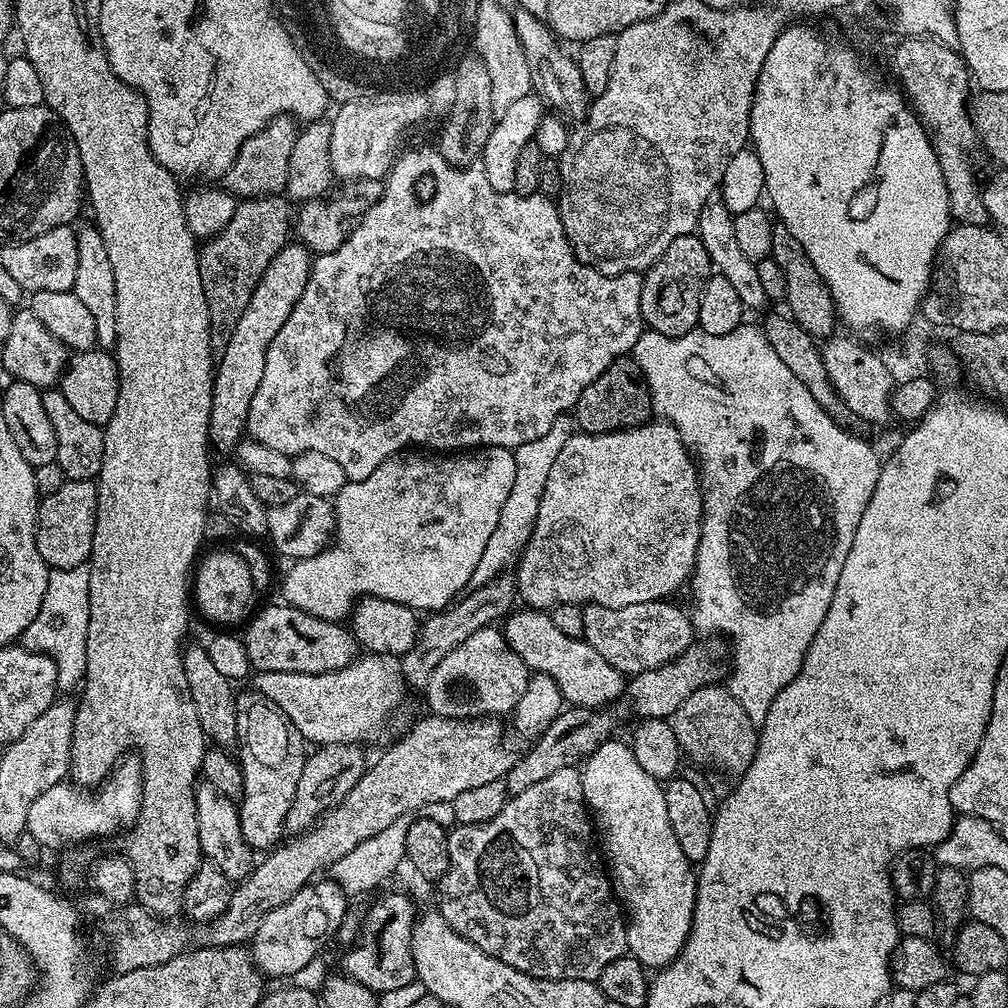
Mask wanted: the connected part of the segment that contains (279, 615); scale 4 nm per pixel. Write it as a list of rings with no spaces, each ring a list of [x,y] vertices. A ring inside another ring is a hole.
[[[287,602],[279,603],[266,605],[260,613],[257,611],[247,621],[248,629],[242,632],[246,654],[257,673],[296,671],[326,674],[327,671],[342,670],[342,666],[356,659],[356,637],[343,623],[314,618],[314,614],[306,614],[306,610],[298,610]]]

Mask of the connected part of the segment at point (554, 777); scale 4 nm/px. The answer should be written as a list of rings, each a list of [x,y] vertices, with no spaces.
[[[575,767],[557,770],[522,794],[511,797],[504,809],[494,818],[481,824],[461,824],[453,827],[448,834],[448,849],[450,850],[450,866],[448,872],[440,881],[440,917],[454,929],[458,935],[464,936],[474,946],[481,948],[486,954],[506,962],[506,966],[514,966],[526,974],[538,977],[539,980],[590,980],[595,981],[601,970],[610,966],[614,958],[628,952],[628,925],[622,905],[615,892],[605,865],[602,863],[601,853],[598,851],[597,841],[594,839],[594,824],[590,819],[590,809],[584,803],[584,791],[580,781],[580,772]]]

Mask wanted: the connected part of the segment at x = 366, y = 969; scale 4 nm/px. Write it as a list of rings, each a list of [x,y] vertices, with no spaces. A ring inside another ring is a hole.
[[[400,892],[384,896],[362,920],[362,931],[352,948],[344,956],[347,975],[362,982],[362,986],[377,994],[406,986],[416,979],[414,954],[412,953],[412,931],[416,928],[418,911],[411,900]]]

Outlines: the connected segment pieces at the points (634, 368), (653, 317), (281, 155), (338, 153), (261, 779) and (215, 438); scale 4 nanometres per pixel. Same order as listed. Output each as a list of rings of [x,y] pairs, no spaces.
[[[621,358],[602,370],[586,390],[578,398],[574,409],[576,424],[581,433],[597,436],[603,432],[618,432],[622,428],[641,428],[649,423],[653,415],[652,399],[648,393],[648,384],[636,361],[631,358]]]
[[[699,235],[674,238],[643,273],[640,313],[645,325],[663,336],[684,336],[693,331],[699,322],[699,299],[713,272],[712,259],[706,254],[706,246],[702,246]]]
[[[287,114],[275,116],[270,123],[262,126],[262,130],[248,138],[238,150],[230,170],[223,174],[223,187],[236,198],[255,198],[283,193],[288,187],[290,150],[294,150],[297,131],[298,124],[293,117]]]
[[[425,93],[414,95],[406,100],[397,94],[374,94],[373,97],[355,98],[353,101],[341,103],[335,109],[336,117],[331,117],[330,162],[333,177],[353,180],[378,180],[387,177],[391,167],[396,143],[407,128],[420,124],[428,116],[428,96]]]
[[[257,690],[241,691],[236,697],[238,714],[238,759],[244,775],[244,794],[238,801],[242,837],[253,850],[272,850],[281,843],[285,835],[286,813],[290,811],[290,802],[294,802],[294,790],[298,790],[298,778],[302,778],[302,766],[306,759],[306,741],[298,728],[291,724],[290,718],[282,712],[277,703]]]
[[[289,242],[283,250],[275,256],[266,266],[266,270],[260,276],[258,286],[250,294],[250,302],[246,310],[242,310],[242,318],[232,327],[228,340],[224,344],[224,353],[219,353],[218,363],[214,368],[212,378],[212,405],[210,406],[210,422],[208,423],[208,443],[213,449],[220,452],[231,453],[240,443],[248,426],[248,411],[250,402],[254,402],[254,394],[258,394],[258,382],[262,382],[262,370],[266,366],[266,350],[270,342],[274,340],[274,334],[282,328],[282,322],[290,318],[290,310],[302,298],[302,290],[306,290],[308,273],[310,271],[310,252],[300,242]]]

